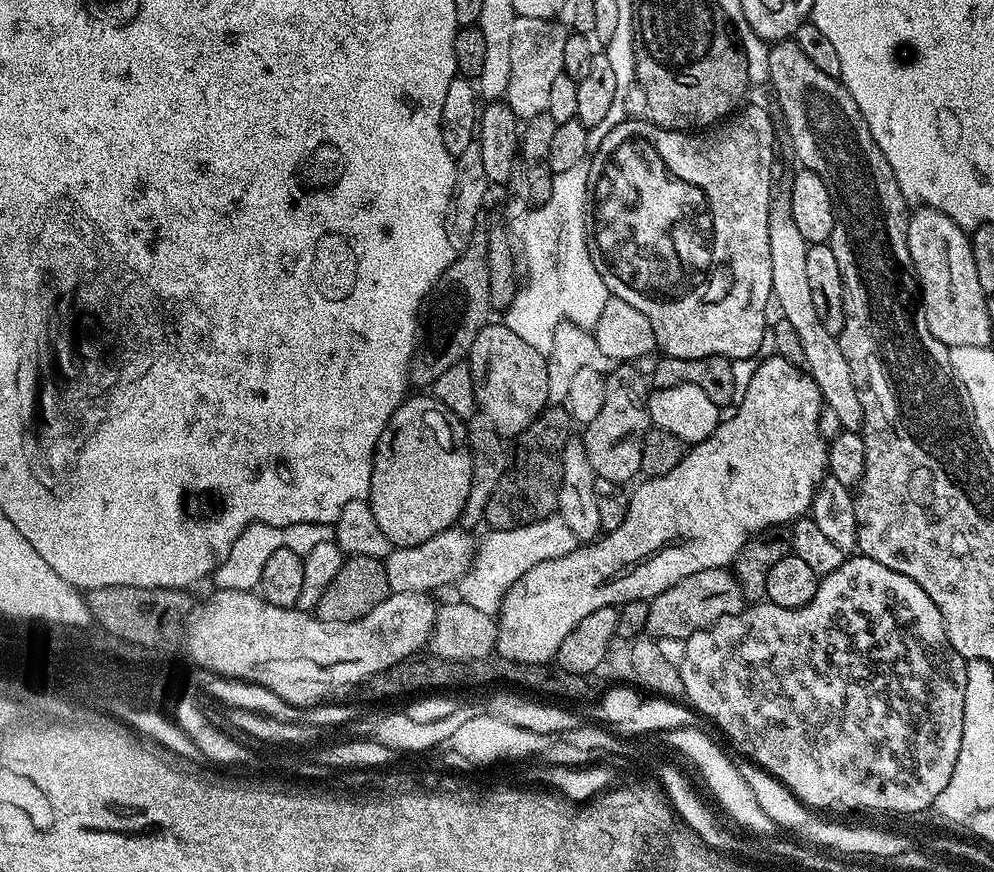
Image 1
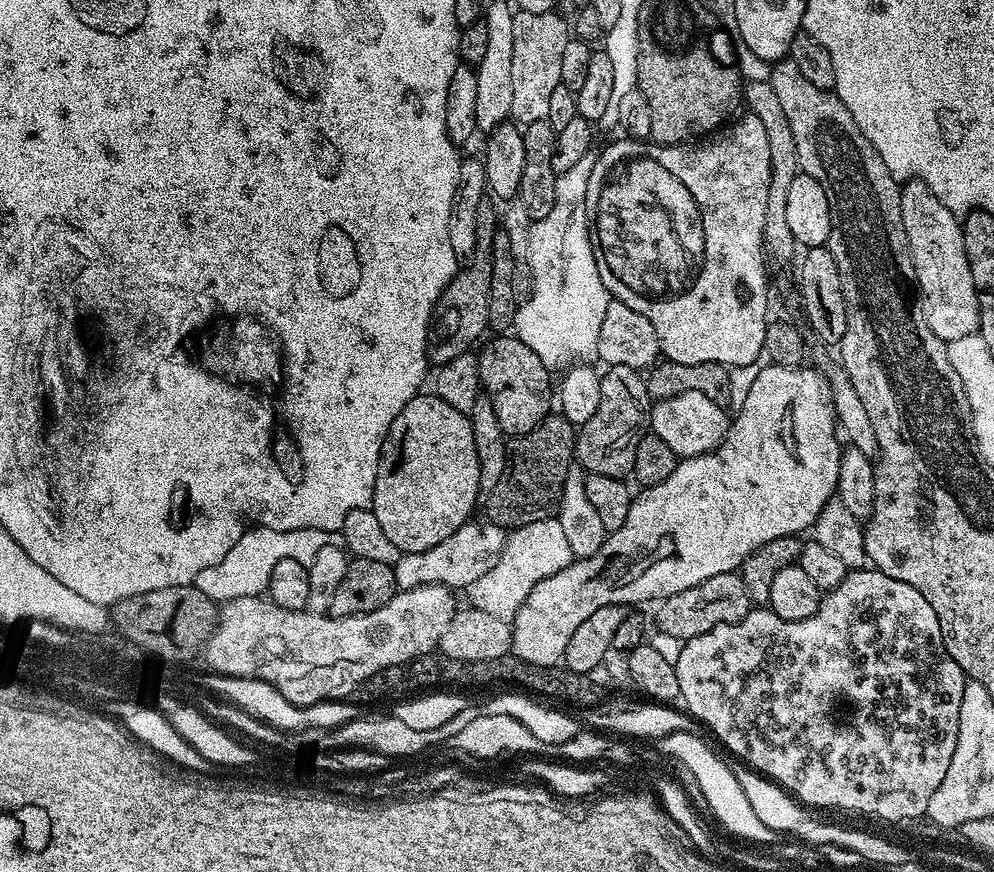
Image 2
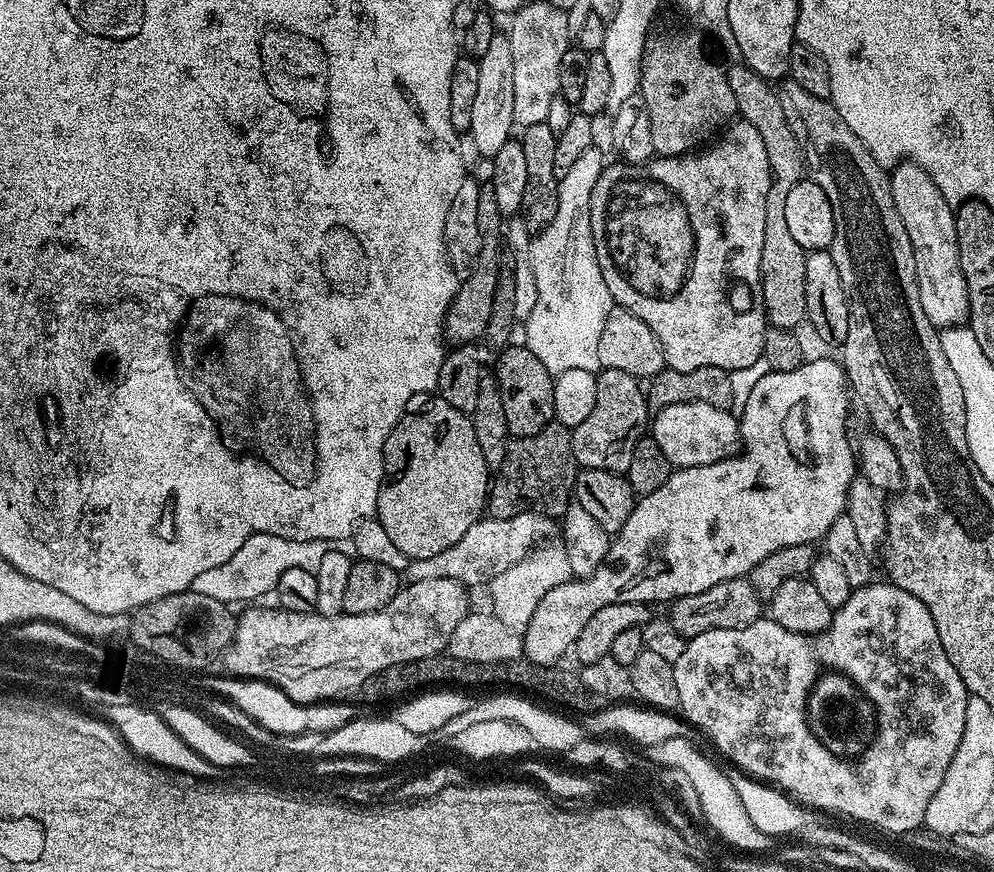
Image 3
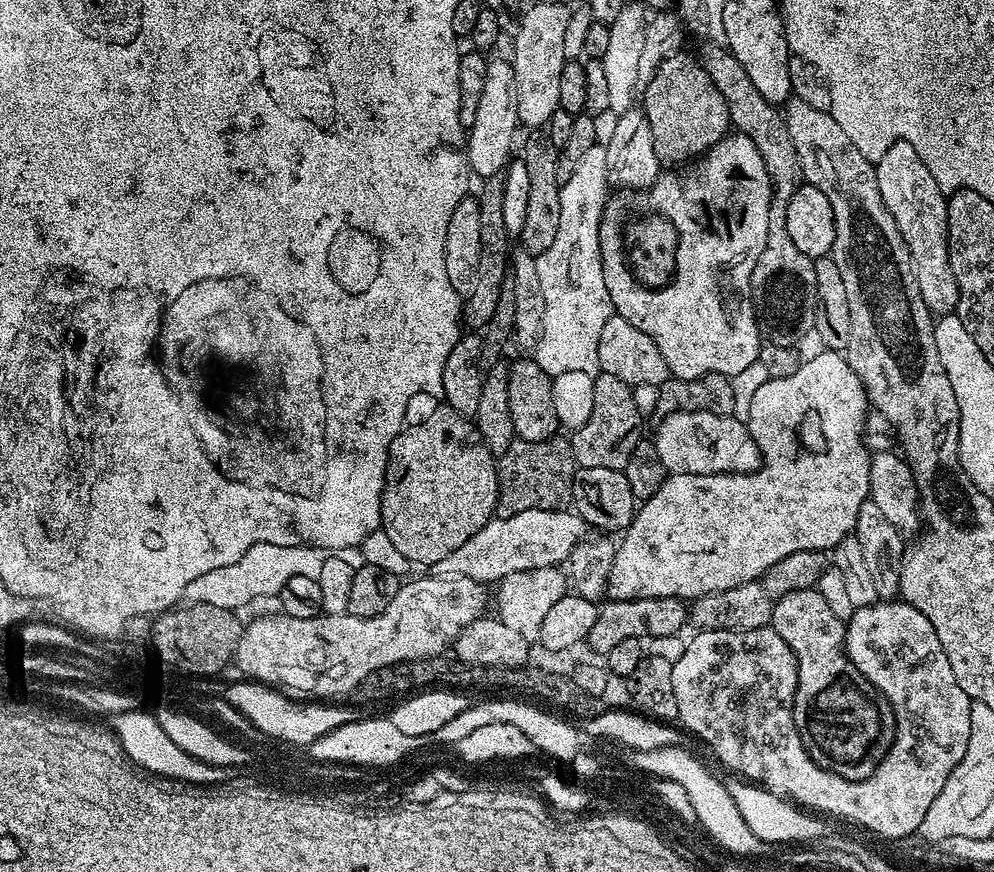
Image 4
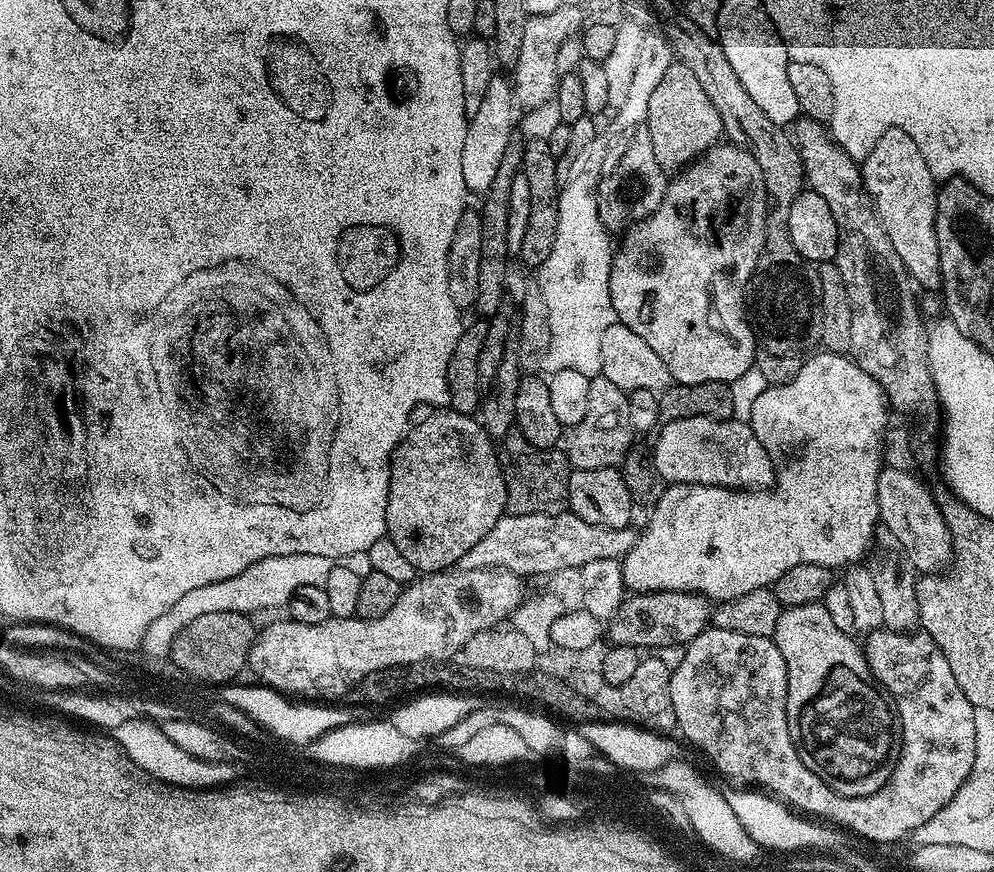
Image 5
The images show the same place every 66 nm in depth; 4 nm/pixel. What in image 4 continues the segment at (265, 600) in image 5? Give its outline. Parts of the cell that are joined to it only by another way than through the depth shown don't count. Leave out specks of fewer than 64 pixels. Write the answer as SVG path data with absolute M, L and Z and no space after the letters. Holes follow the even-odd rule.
M256 543L238 561L191 583L191 588L188 588L188 602L212 601L216 605L234 606L237 610L242 610L262 596L277 597L292 577L316 579L322 572L326 556L327 553L322 548Z

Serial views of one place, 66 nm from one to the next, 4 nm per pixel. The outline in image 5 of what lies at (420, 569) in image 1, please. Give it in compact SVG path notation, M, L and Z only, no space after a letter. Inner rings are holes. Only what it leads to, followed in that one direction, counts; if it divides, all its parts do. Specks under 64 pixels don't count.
M571 510L559 512L556 516L513 516L506 514L496 523L494 530L462 554L460 568L482 570L483 568L504 568L521 577L548 576L551 572L564 572L567 568L579 570L586 562L596 558L620 560L636 544L638 535L635 527L607 528L582 522Z

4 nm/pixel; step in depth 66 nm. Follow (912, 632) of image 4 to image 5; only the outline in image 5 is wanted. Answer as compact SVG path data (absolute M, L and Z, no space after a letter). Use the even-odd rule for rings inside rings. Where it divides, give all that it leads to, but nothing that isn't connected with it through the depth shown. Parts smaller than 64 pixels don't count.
M707 627L686 645L685 657L678 667L672 670L670 678L670 702L674 702L674 718L679 735L684 735L690 743L696 748L701 748L706 755L712 759L712 764L724 776L736 780L737 785L751 786L756 790L765 792L773 792L774 794L783 794L788 796L788 800L796 800L796 804L804 804L804 808L812 808L816 812L825 812L828 816L836 816L836 826L841 829L849 828L849 833L855 834L857 837L866 840L876 840L878 843L890 843L896 841L901 834L906 836L913 835L918 826L922 826L926 822L930 822L930 818L934 818L934 814L938 814L938 810L942 810L942 806L946 806L946 802L950 802L950 798L954 798L954 794L958 792L962 786L962 782L966 782L966 778L970 774L970 766L974 766L974 708L966 694L962 694L962 686L958 686L958 681L954 679L954 674L950 671L950 662L946 662L946 654L942 654L942 650L934 642L934 638L930 638L923 630L917 631L915 634L901 634L899 631L889 631L886 627L877 628L876 631L867 633L866 639L863 641L862 647L864 656L868 660L868 665L872 673L878 678L878 682L885 690L892 695L896 701L896 709L900 715L900 757L896 759L896 763L892 765L892 773L885 784L874 794L869 796L843 796L833 790L832 785L827 780L818 778L818 774L814 774L814 770L810 770L802 762L800 757L800 749L796 747L796 743L790 738L790 730L786 722L786 702L788 701L788 667L782 658L782 650L778 650L775 639L767 636L755 636L754 634L738 634L730 630L722 630L721 628Z

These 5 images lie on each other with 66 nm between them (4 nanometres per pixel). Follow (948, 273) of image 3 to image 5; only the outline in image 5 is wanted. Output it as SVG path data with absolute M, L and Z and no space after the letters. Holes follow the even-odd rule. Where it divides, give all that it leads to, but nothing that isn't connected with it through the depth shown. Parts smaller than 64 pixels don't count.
M897 128L884 132L882 138L870 149L862 161L862 187L872 201L876 217L882 222L898 258L902 258L902 266L908 271L909 277L917 285L924 288L941 287L940 263L938 262L938 240L936 238L936 189L938 182L930 174L930 166L926 166L926 158L914 146L914 138Z

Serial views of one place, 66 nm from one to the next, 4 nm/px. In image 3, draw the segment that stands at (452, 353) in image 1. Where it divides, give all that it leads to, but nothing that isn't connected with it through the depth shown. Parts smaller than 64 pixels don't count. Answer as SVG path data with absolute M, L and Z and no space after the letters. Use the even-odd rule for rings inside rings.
M481 183L478 194L478 230L482 234L482 246L472 271L459 281L448 312L444 316L444 339L449 345L470 344L479 341L484 335L486 322L490 322L490 310L494 306L494 290L498 282L502 255L501 229L505 224L506 217L498 210L498 201L494 199L491 183Z

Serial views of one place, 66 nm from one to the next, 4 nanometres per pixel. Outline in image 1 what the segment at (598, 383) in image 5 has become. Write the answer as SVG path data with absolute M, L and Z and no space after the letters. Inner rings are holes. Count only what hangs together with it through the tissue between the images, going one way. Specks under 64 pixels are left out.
M620 362L605 375L606 399L602 401L602 411L595 416L594 422L582 428L586 458L590 458L590 466L594 466L597 477L621 486L641 475L644 439L648 429L653 427L648 409L650 384L645 373L643 376L636 368L639 367L635 363Z

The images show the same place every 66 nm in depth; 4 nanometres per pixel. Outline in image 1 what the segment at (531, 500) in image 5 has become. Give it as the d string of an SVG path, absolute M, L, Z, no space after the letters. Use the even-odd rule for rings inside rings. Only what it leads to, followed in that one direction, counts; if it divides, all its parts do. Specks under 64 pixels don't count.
M549 406L540 413L539 418L534 422L530 422L530 426L526 426L526 430L521 436L515 437L513 447L510 452L510 463L508 469L502 474L502 478L498 482L498 486L494 486L494 494L490 494L490 502L486 502L486 510L484 511L483 523L489 524L489 529L501 532L502 530L514 530L518 526L530 526L534 522L544 520L548 516L553 515L560 507L560 487L562 486L562 450L566 450L566 442L573 435L572 428L574 429L574 421L570 413L568 413L567 407L564 406Z

